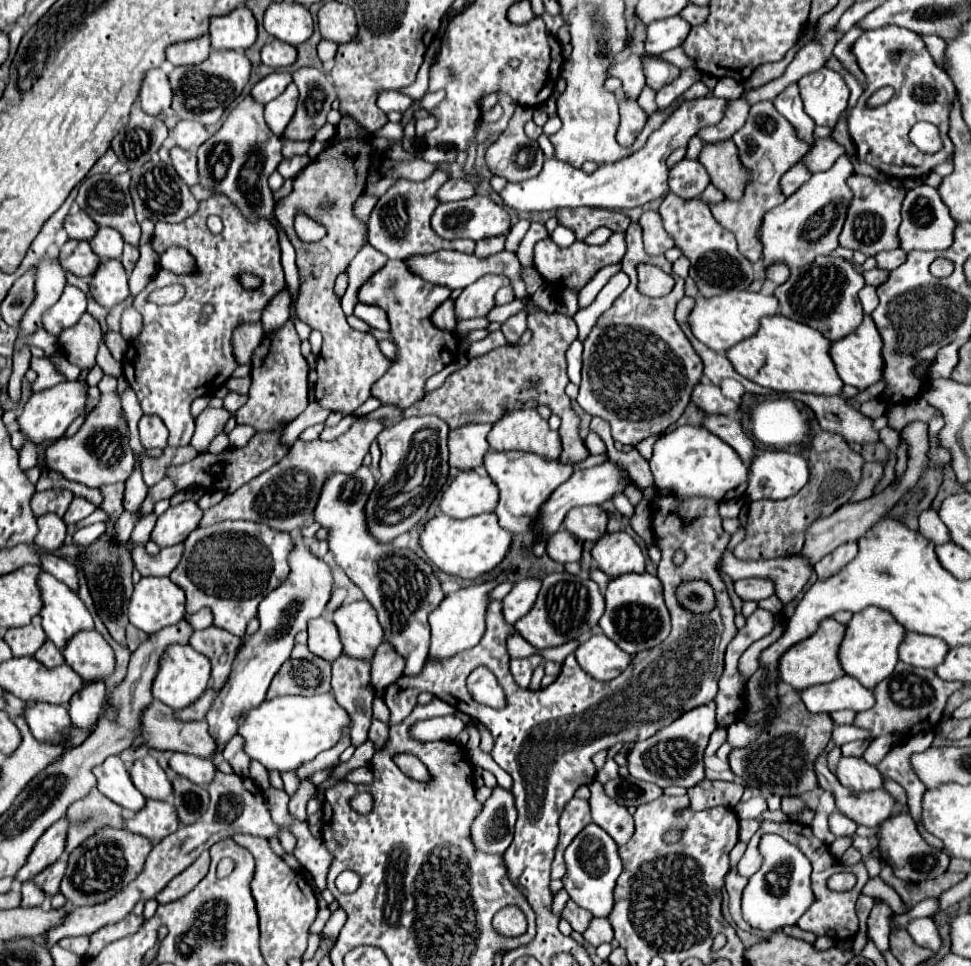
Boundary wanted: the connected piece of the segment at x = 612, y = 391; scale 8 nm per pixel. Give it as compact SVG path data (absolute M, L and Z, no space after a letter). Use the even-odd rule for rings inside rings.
M632 222L626 230L628 252L622 258L622 270L630 276L630 286L618 296L614 306L606 310L584 340L584 366L582 366L582 384L576 402L592 416L600 416L610 422L612 438L620 444L638 444L654 432L664 432L672 422L676 422L684 408L690 404L692 390L700 382L704 374L704 366L696 350L692 348L690 340L682 332L678 320L674 318L676 304L684 296L684 280L672 272L672 264L664 256L648 256L642 246L642 230L638 222ZM652 264L662 268L666 274L674 278L674 288L668 296L662 298L648 298L638 292L638 266Z

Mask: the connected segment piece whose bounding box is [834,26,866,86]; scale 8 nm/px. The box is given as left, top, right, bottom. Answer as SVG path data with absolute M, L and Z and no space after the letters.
M854 26L850 32L846 32L846 34L838 40L838 44L834 46L834 56L838 56L838 60L840 60L850 72L856 74L856 78L862 82L862 86L866 86L866 80L862 78L862 72L858 70L858 66L854 66L854 58L850 58L850 42L854 42L860 34L862 34L862 30L858 30L856 26Z

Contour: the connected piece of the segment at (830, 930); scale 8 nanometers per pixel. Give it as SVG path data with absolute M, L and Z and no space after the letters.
M760 820L760 828L756 830L756 834L752 836L752 840L748 842L748 848L746 848L746 854L742 856L740 864L738 864L738 874L750 878L758 866L762 864L760 860L760 854L758 854L758 842L760 842L760 836L766 834L766 832L772 832L772 834L780 834L782 838L790 840L790 844L796 844L804 854L806 858L812 862L812 892L814 892L814 902L812 906L802 914L802 918L796 922L802 930L808 930L808 932L814 932L816 936L830 936L830 938L836 938L836 940L842 940L842 938L852 938L856 932L858 932L858 916L856 916L856 910L854 910L854 904L860 896L860 890L864 888L864 884L868 882L868 870L866 870L866 864L864 860L860 860L856 866L844 866L841 871L854 872L858 876L858 882L854 886L854 890L850 892L834 892L828 888L826 880L834 874L839 872L840 868L838 860L830 856L828 848L824 842L820 842L820 852L818 852L818 838L812 834L812 828L810 826L804 826L804 836L802 836L802 824L798 822L772 822L772 820Z

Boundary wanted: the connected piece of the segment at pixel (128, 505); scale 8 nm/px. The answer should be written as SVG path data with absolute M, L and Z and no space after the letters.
M134 452L136 458L136 466L132 472L132 478L126 480L126 494L124 494L124 508L130 512L138 512L138 506L142 504L142 500L146 498L148 486L142 480L142 470L140 470L140 454Z

